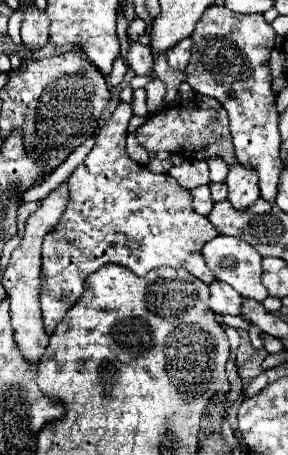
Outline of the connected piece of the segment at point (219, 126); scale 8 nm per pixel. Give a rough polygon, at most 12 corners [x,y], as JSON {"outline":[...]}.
{"outline":[[170,104],[136,140],[146,152],[238,164],[228,112]]}

